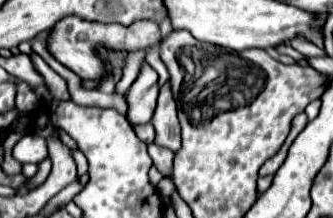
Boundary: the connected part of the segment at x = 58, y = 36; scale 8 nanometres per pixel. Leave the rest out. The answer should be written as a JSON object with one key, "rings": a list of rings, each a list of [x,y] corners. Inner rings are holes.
{"rings":[[[65,17],[65,21],[59,21],[53,29],[49,29],[49,51],[51,55],[65,67],[69,67],[73,73],[77,73],[81,79],[93,79],[97,81],[99,77],[105,75],[105,65],[103,61],[93,53],[97,47],[105,49],[125,49],[125,51],[135,51],[135,49],[147,49],[153,47],[161,41],[159,25],[155,21],[133,21],[133,25],[103,25],[103,23],[89,23],[79,17]]]}

